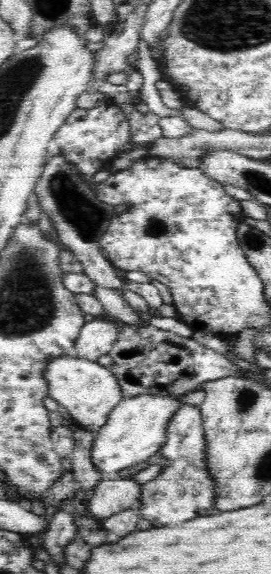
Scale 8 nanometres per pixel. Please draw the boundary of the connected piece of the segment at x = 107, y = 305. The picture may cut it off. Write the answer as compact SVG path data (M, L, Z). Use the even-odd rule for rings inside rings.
M96 284L93 295L103 304L107 315L119 324L144 325L147 322L139 316L140 312L135 311L127 303L127 300L122 296L121 290L107 289Z

